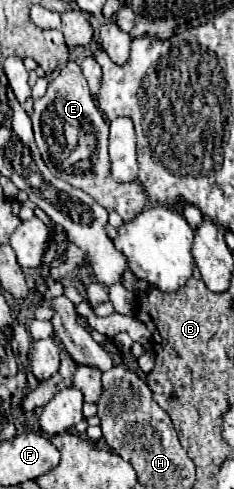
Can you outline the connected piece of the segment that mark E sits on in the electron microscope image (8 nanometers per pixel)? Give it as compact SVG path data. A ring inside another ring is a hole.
M69 61L59 71L59 75L49 83L47 93L35 101L31 123L41 157L55 177L71 183L73 187L83 189L105 209L115 209L123 221L129 221L143 211L147 203L147 195L141 183L139 181L117 183L109 173L109 155L107 155L109 125L103 119L103 113L89 91L81 67L75 61ZM79 141L85 141L87 145L85 149L73 155Z

